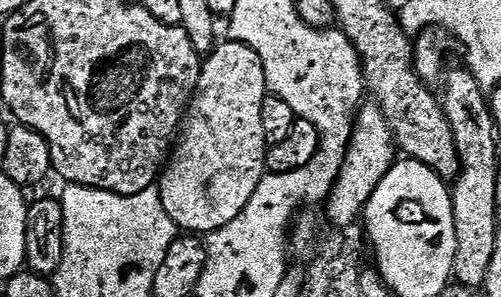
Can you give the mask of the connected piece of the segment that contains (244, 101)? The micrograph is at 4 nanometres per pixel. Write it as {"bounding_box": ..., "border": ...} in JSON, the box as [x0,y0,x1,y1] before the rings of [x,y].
{"bounding_box":[157,42,269,233],"border":[[[220,42],[212,53],[202,60],[203,72],[199,75],[198,90],[189,108],[191,124],[189,119],[182,128],[181,138],[157,180],[161,205],[175,222],[176,228],[183,233],[210,233],[229,225],[229,221],[237,218],[241,209],[249,205],[249,197],[255,195],[257,185],[265,178],[267,171],[269,148],[261,123],[262,103],[269,96],[265,69],[261,60],[243,43],[226,42]]]}

